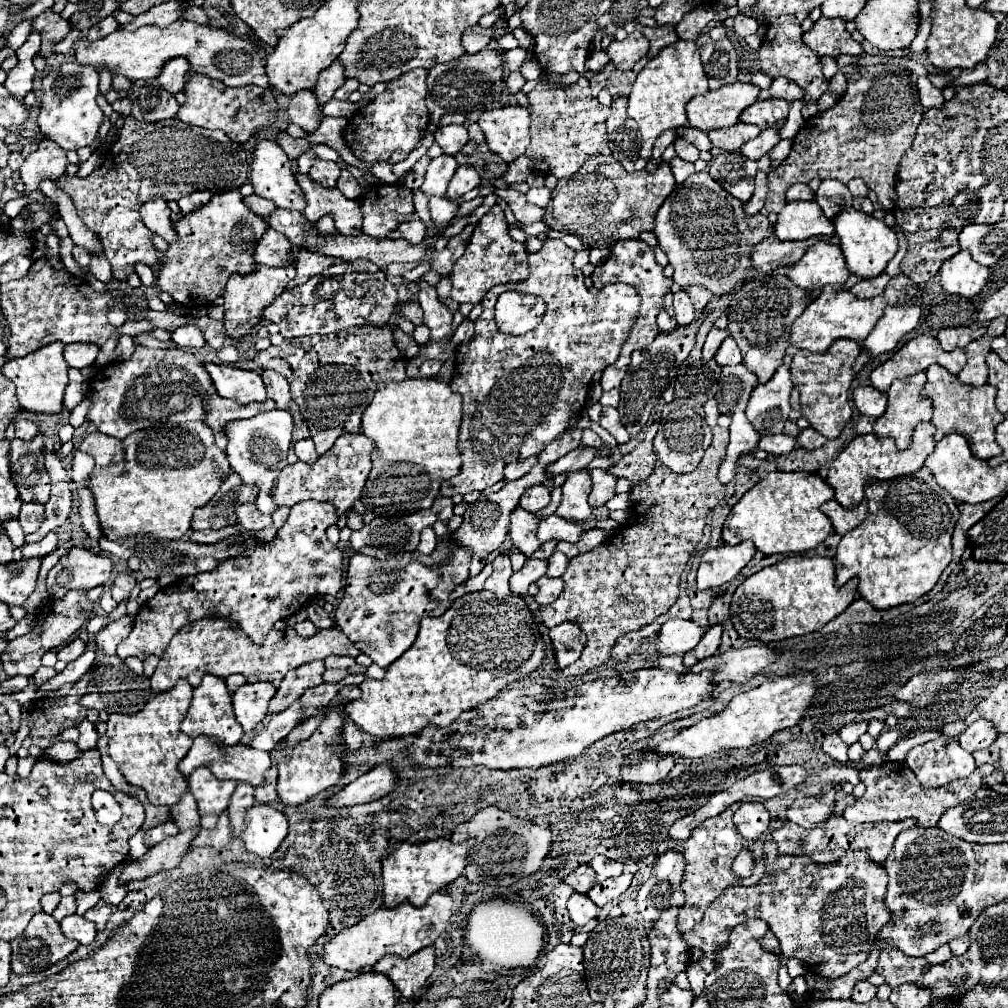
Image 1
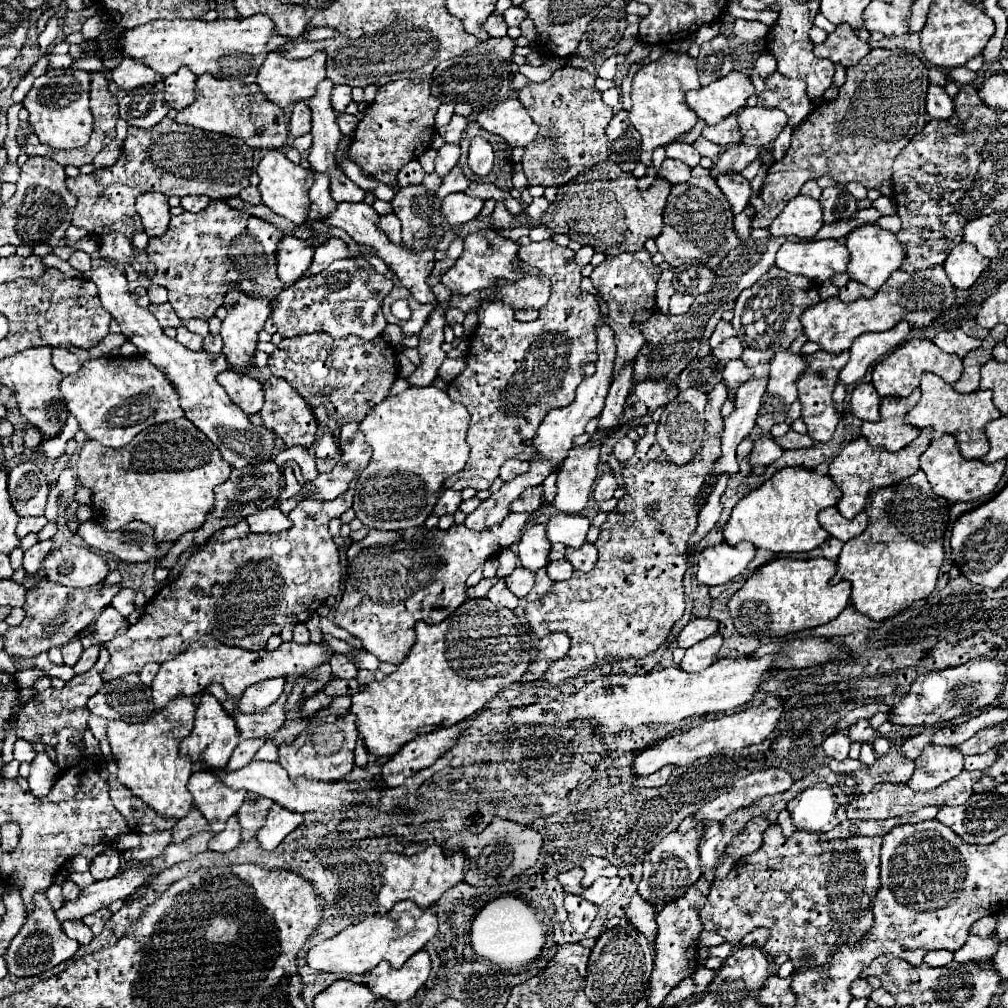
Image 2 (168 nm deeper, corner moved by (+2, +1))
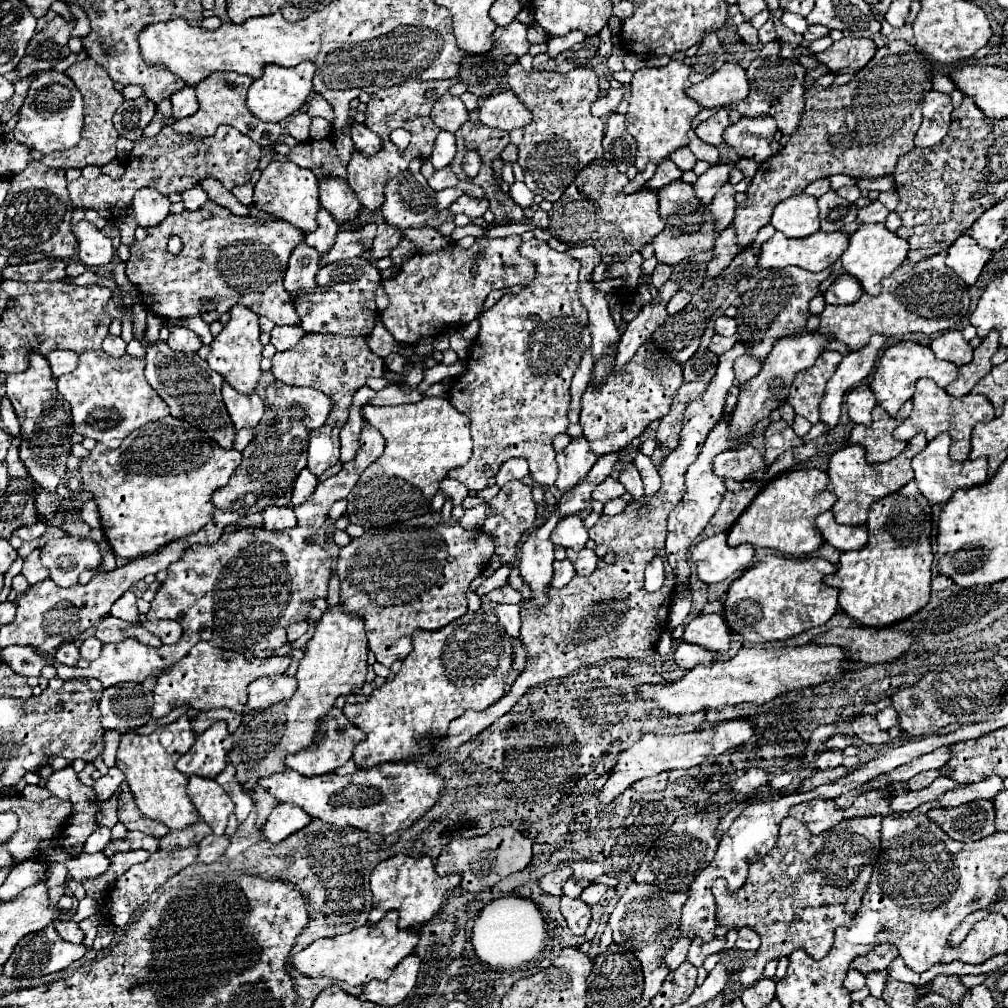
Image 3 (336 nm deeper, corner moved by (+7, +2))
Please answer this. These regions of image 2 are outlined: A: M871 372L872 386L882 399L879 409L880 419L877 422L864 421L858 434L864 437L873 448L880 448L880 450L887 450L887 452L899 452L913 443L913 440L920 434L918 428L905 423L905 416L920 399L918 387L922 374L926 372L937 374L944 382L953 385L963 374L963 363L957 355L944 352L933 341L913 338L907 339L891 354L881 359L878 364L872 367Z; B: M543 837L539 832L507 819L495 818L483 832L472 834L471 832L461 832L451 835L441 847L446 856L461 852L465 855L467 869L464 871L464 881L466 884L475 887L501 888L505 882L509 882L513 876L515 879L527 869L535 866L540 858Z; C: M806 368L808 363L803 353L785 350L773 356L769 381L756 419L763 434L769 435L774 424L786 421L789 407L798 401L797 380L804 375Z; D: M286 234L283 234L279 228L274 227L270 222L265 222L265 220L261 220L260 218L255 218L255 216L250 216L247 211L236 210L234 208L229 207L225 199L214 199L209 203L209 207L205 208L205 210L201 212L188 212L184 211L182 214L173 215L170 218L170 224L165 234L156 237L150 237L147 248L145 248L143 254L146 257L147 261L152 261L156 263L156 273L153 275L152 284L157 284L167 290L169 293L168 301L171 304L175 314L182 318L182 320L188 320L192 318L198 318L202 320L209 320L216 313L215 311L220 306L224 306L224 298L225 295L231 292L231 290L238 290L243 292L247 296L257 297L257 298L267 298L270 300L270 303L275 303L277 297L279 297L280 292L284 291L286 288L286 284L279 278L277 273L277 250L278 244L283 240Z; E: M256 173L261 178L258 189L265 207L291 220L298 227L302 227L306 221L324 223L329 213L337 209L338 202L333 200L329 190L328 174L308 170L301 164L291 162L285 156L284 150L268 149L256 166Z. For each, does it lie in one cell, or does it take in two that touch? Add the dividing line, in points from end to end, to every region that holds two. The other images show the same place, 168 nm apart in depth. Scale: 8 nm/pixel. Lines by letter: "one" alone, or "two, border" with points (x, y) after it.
A: two, border (917, 389), (905, 397), (881, 398)
B: one
C: one
D: one
E: two, border (315, 172), (313, 183), (308, 192), (310, 200), (307, 214), (308, 220)

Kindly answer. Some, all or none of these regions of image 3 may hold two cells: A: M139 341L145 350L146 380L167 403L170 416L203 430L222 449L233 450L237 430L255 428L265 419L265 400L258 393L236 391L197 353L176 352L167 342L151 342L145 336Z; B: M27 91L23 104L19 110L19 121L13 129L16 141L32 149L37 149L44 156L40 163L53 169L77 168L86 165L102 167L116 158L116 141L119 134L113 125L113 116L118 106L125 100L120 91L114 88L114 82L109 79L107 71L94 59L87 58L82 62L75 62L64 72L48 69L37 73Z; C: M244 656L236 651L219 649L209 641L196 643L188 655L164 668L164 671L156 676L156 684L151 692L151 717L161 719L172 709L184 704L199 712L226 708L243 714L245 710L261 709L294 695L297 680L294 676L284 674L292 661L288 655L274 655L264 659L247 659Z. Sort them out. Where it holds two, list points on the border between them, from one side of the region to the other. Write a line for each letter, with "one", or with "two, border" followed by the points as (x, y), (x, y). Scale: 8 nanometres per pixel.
A: two, border (224, 380), (220, 387), (221, 398), (231, 422), (237, 429)
B: two, border (62, 72), (71, 79), (82, 97), (82, 130), (74, 146), (44, 155)
C: two, border (283, 674), (265, 675), (253, 680), (246, 687), (245, 709)

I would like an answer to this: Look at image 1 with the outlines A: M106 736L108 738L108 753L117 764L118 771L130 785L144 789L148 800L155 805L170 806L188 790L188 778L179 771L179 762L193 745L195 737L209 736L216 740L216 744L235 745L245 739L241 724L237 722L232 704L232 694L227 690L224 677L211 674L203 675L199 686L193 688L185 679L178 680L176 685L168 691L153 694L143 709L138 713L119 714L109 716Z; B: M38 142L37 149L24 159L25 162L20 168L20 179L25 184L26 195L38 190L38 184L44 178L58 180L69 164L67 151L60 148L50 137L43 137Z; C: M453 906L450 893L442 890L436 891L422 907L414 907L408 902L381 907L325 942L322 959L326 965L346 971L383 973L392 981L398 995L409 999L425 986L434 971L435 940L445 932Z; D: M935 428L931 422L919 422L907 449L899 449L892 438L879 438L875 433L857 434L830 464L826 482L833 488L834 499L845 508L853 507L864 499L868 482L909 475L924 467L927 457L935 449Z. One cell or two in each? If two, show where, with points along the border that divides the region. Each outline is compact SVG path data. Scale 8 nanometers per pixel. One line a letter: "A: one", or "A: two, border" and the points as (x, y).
A: two, border (194, 688), (190, 703), (179, 726), (193, 738)
B: one
C: two, border (433, 945), (420, 948), (405, 957), (399, 954), (387, 953), (372, 967), (373, 969)
D: one

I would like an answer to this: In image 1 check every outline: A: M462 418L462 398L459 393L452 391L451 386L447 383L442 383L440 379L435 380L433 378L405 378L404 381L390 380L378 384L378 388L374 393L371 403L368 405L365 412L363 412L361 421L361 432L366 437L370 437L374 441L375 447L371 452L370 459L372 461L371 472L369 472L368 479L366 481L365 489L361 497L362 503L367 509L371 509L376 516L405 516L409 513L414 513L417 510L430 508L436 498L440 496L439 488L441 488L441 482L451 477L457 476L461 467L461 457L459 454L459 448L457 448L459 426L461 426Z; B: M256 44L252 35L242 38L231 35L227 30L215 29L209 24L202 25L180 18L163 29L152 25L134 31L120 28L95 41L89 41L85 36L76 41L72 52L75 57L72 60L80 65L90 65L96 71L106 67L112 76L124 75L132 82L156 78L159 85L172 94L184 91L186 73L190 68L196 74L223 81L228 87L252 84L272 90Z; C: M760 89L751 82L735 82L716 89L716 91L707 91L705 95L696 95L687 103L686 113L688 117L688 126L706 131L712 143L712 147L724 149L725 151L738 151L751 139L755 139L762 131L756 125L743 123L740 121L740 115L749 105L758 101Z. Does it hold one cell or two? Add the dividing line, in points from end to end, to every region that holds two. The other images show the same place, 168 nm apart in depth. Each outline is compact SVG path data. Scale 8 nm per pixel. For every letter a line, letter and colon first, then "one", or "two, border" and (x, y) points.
A: one
B: two, border (190, 67), (188, 61), (183, 56), (173, 56), (159, 68), (156, 77)
C: two, border (739, 119), (735, 124), (728, 127), (715, 128), (707, 132)

